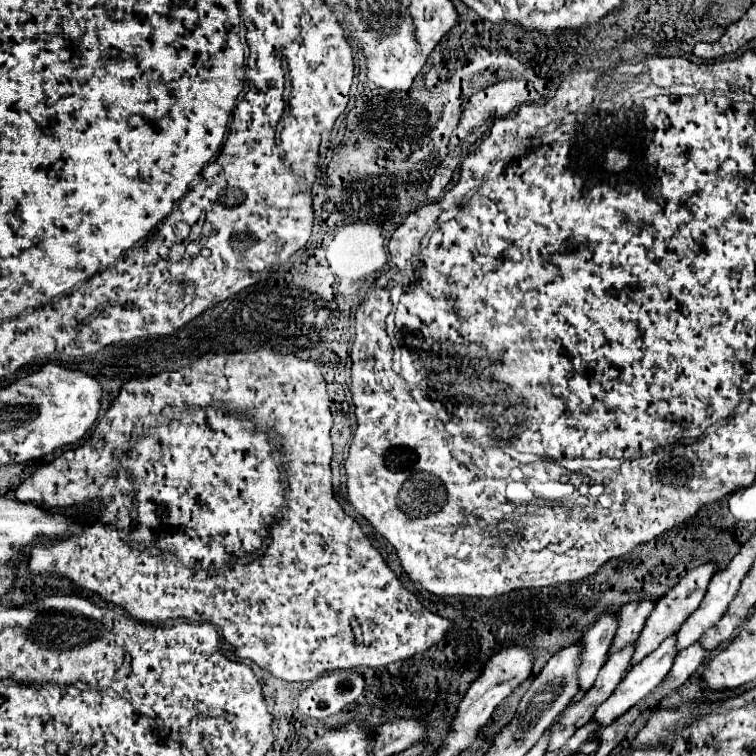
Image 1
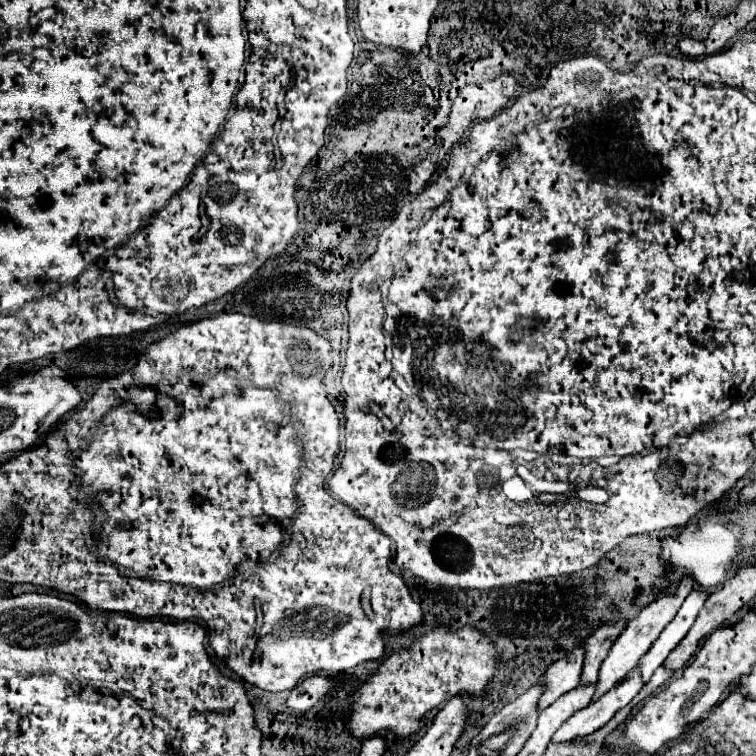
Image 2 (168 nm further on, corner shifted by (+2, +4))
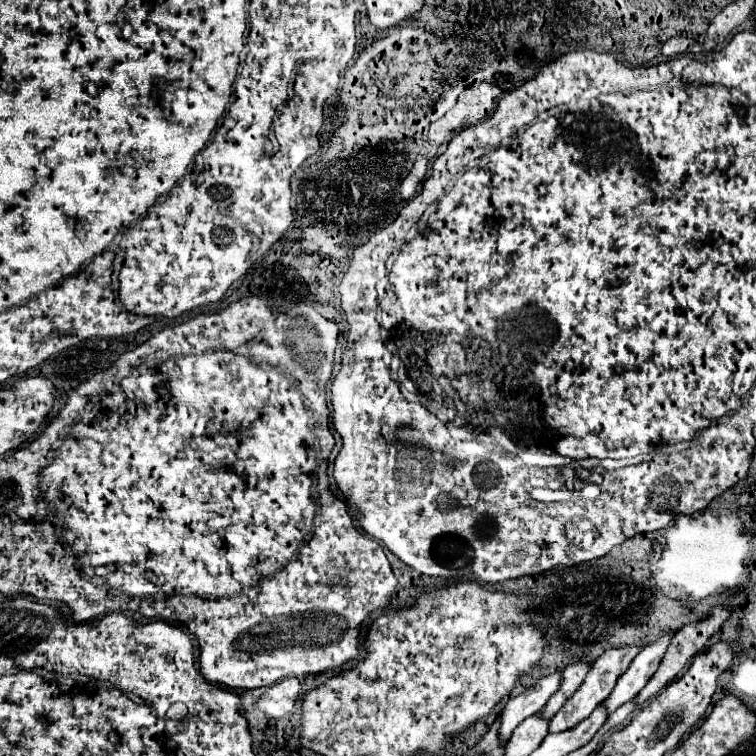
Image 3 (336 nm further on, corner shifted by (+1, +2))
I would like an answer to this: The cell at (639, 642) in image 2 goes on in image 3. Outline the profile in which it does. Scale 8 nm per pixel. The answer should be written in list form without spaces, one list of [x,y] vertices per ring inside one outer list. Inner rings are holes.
[[[623,647],[623,649],[609,649],[605,653],[601,653],[597,657],[597,661],[593,663],[591,671],[587,673],[581,689],[577,689],[577,693],[561,707],[561,711],[551,719],[551,725],[549,725],[549,733],[559,733],[559,731],[565,731],[565,729],[571,729],[571,725],[577,725],[579,721],[583,721],[585,717],[589,717],[593,713],[593,709],[597,707],[597,703],[601,703],[605,697],[611,695],[613,687],[615,687],[615,681],[627,671],[627,667],[631,665],[631,661],[635,659],[635,655],[639,653],[639,649],[635,647]]]

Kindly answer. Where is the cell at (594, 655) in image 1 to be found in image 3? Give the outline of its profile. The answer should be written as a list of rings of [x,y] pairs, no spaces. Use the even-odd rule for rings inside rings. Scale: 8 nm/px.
[[[561,673],[547,675],[547,677],[539,679],[539,683],[535,683],[527,691],[523,691],[521,695],[511,697],[507,701],[505,709],[501,711],[501,729],[499,729],[499,735],[503,741],[507,741],[511,737],[511,733],[517,725],[521,725],[527,717],[539,713],[545,707],[545,703],[559,691],[561,679],[563,679]]]

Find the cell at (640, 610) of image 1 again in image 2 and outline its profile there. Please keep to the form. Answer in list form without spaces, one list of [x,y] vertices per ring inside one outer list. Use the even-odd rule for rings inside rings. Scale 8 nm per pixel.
[[[618,621],[616,625],[606,623],[606,625],[598,627],[598,629],[584,641],[584,667],[582,667],[582,675],[580,675],[580,685],[596,683],[600,663],[602,663],[604,657],[608,655],[614,639],[622,633],[624,625],[626,625],[626,621]]]

